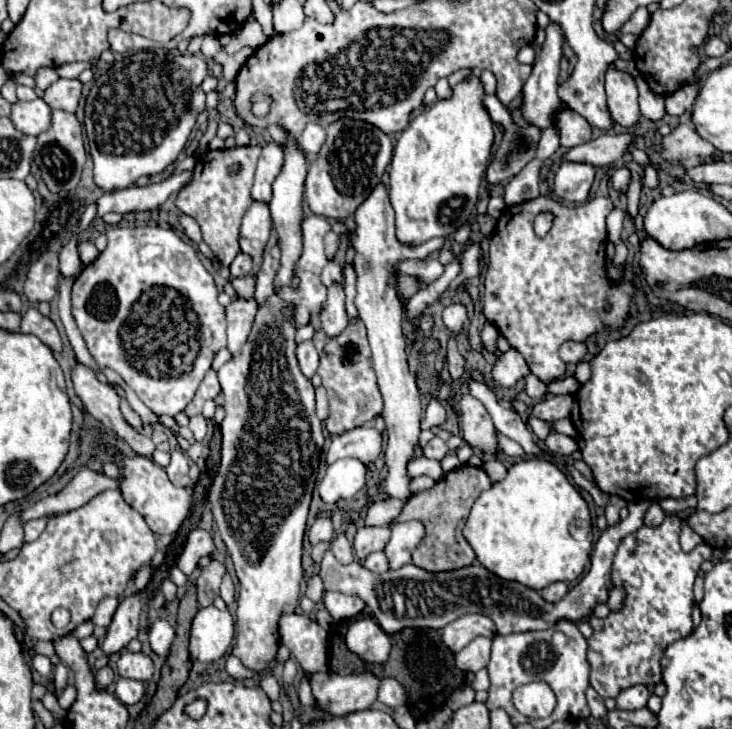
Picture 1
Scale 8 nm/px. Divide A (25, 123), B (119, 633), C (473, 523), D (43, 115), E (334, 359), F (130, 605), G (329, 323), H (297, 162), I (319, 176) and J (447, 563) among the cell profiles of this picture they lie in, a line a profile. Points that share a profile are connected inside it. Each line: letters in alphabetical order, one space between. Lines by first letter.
A D
B F
C
E
G
H
I
J

